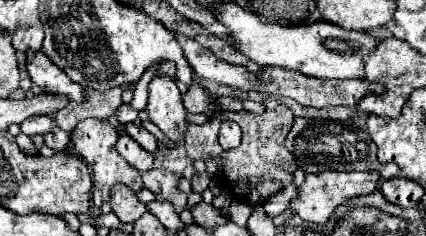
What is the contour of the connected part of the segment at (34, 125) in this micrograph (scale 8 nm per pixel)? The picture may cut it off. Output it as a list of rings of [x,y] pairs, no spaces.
[[[32,116],[20,124],[20,132],[34,136],[34,134],[44,134],[54,128],[54,120],[50,116]]]

